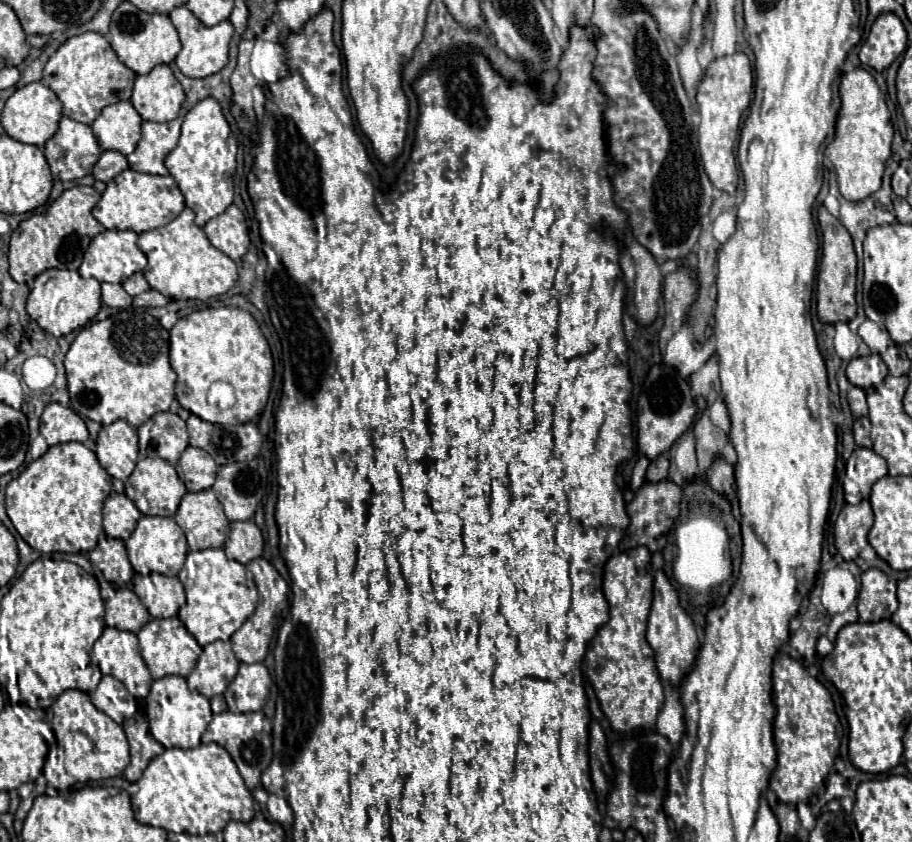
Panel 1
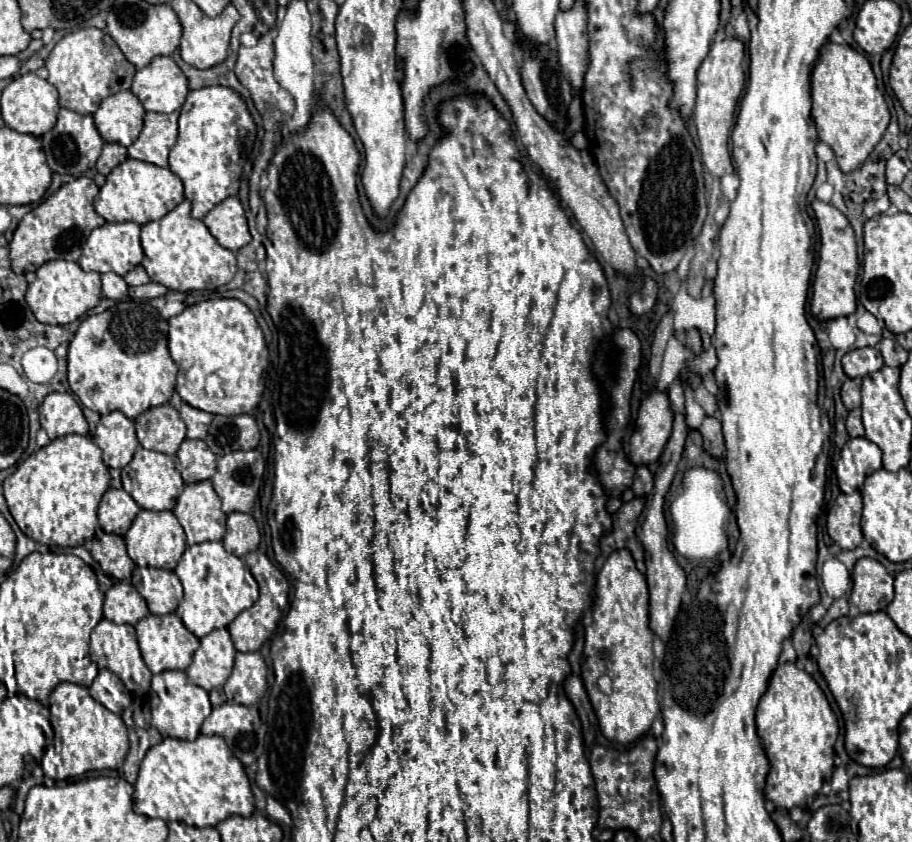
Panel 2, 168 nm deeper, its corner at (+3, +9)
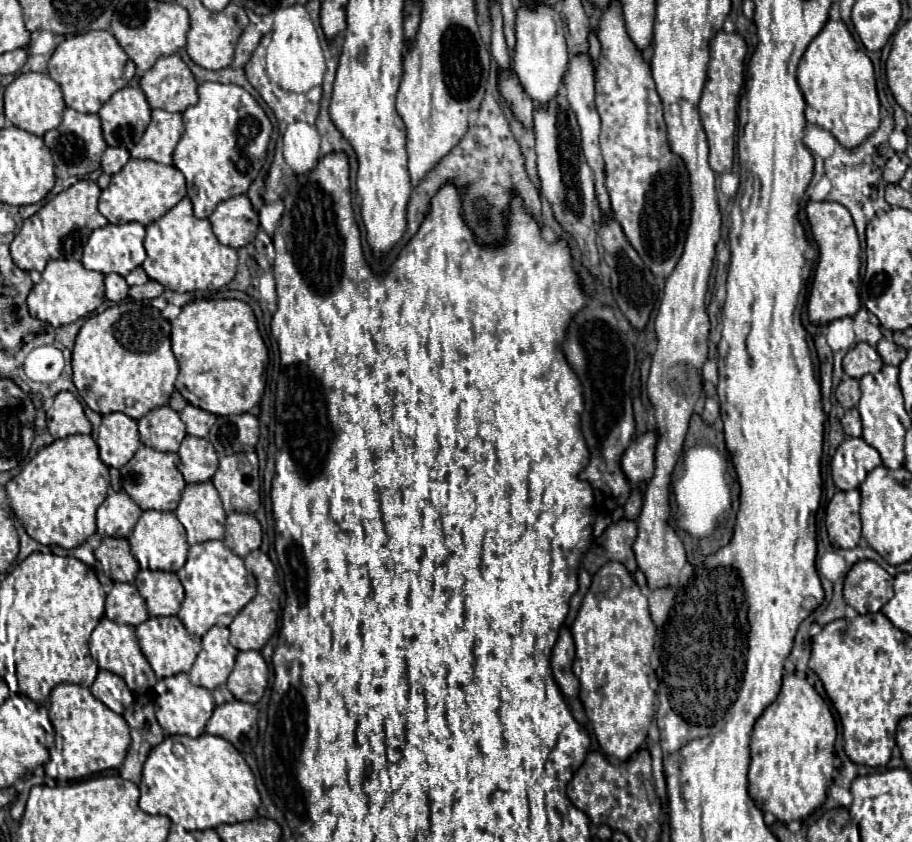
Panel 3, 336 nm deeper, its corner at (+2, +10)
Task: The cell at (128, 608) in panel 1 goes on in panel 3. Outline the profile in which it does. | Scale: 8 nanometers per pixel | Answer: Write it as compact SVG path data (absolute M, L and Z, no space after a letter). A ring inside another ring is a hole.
M115 583L105 601L105 617L135 627L149 619L149 611L133 583Z

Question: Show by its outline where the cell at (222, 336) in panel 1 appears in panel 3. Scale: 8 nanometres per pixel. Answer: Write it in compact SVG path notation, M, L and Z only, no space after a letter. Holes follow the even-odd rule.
M203 299L183 305L179 317L171 321L171 347L179 361L179 377L175 389L187 403L201 407L213 415L247 413L259 405L265 389L263 374L267 363L267 347L257 329L251 307L237 299Z

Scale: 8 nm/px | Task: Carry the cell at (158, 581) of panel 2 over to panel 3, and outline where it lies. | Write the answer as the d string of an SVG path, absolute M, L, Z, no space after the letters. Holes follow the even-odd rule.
M139 571L135 585L145 597L149 615L177 615L183 601L183 585L175 573L167 571Z

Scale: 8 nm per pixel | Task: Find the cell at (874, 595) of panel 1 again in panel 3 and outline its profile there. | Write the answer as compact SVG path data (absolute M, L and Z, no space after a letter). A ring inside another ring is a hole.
M857 561L845 577L843 595L857 613L877 613L895 595L893 577L875 561Z

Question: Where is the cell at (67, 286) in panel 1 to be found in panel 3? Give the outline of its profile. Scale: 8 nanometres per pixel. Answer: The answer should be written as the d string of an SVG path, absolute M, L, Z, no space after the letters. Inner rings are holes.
M57 259L47 263L45 271L41 273L41 281L33 285L27 303L29 303L29 313L45 321L53 327L61 327L67 323L73 323L81 317L87 317L93 313L105 299L105 287L103 287L103 275L97 271L87 271L79 261L67 261L67 259Z

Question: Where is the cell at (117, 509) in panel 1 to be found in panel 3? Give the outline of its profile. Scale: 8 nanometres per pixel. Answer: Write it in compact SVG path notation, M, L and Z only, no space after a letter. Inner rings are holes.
M109 491L97 509L97 533L129 537L141 513L141 507L125 491Z

